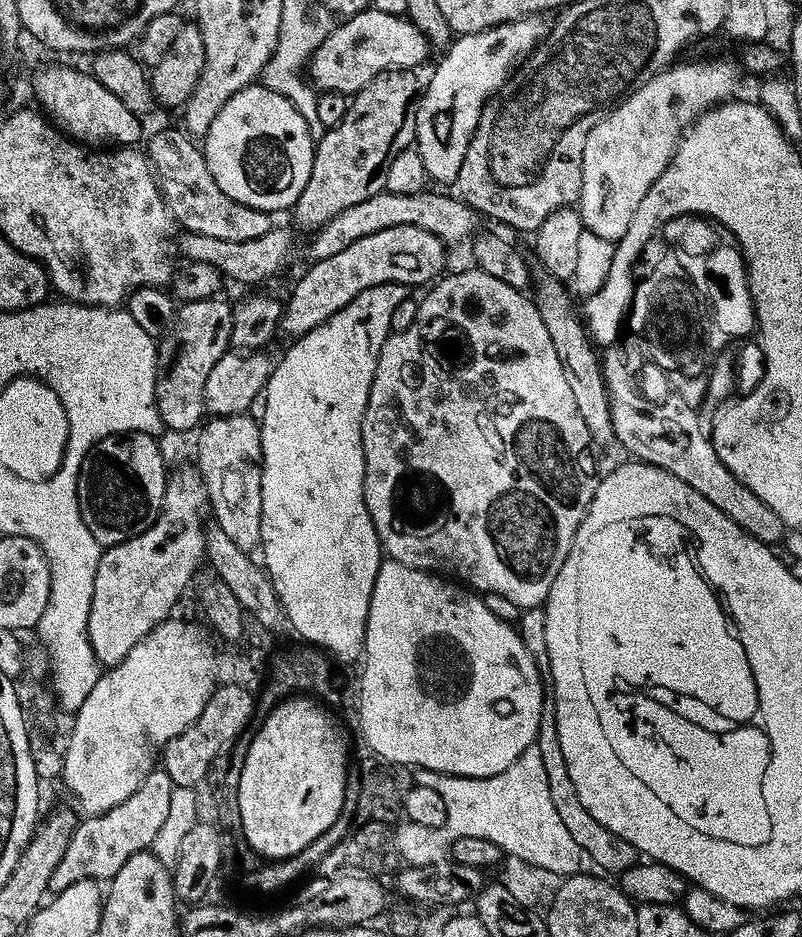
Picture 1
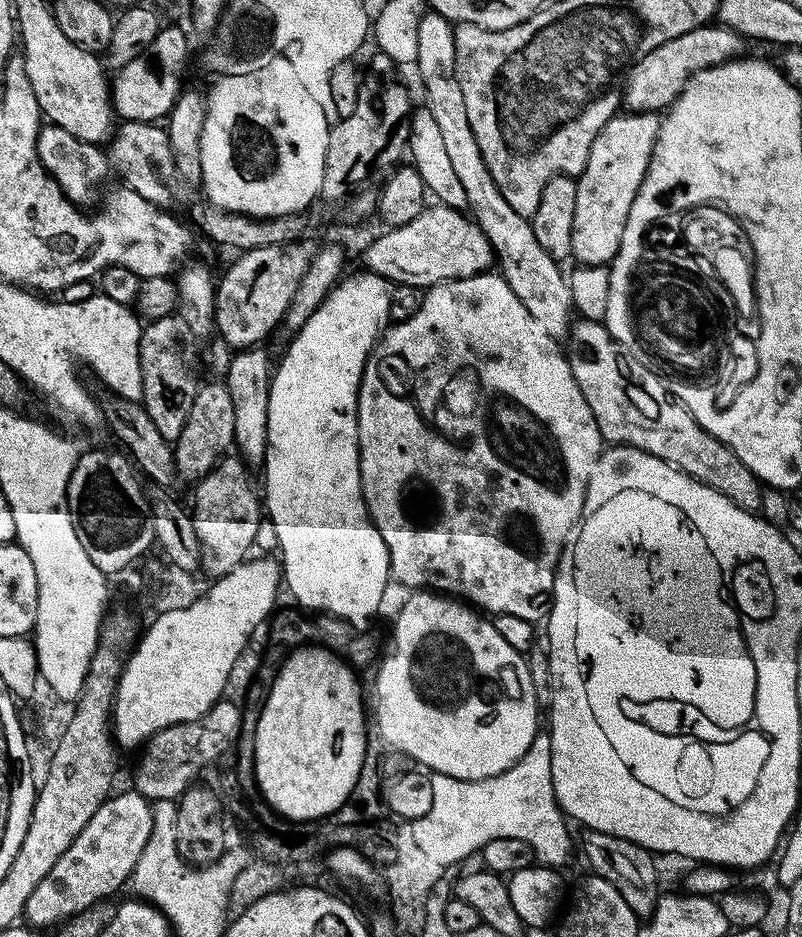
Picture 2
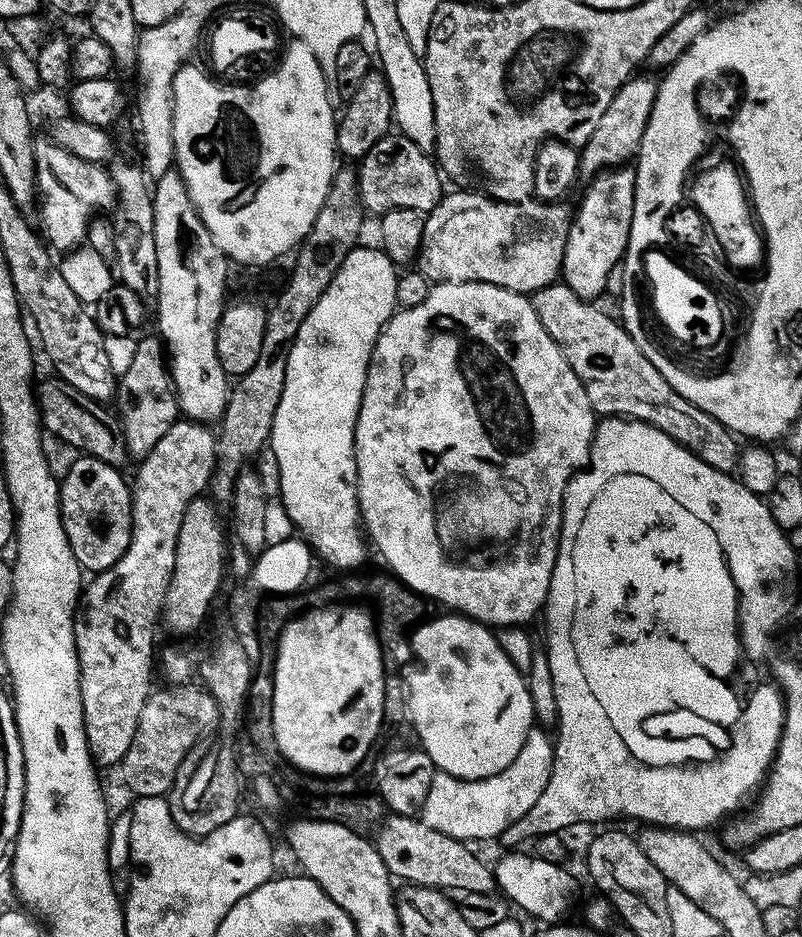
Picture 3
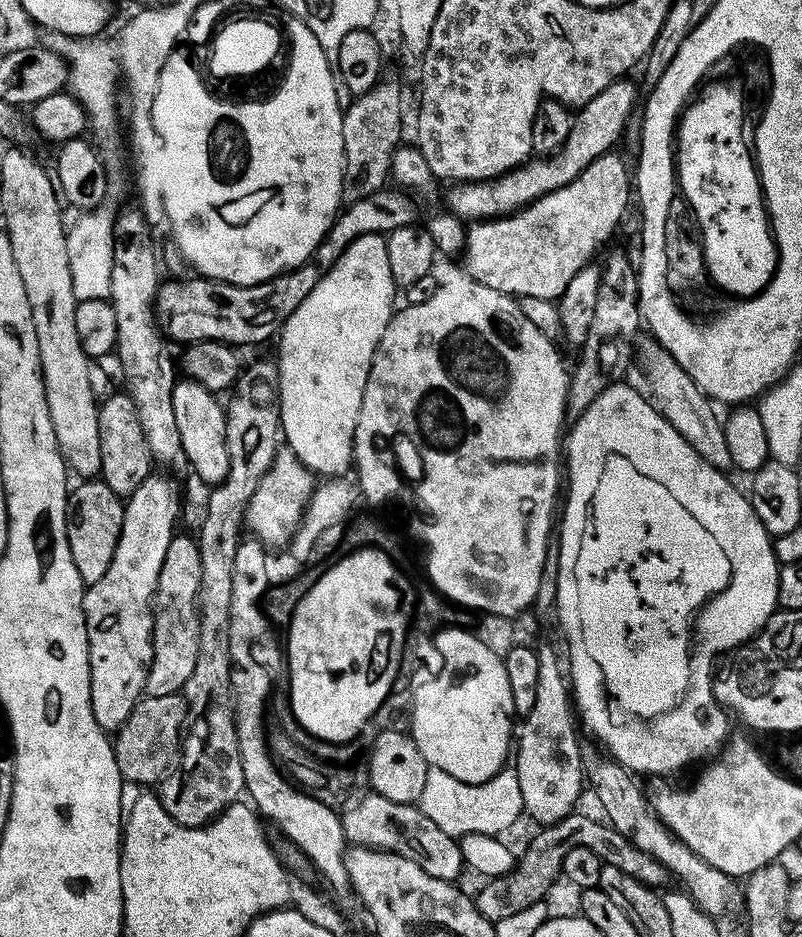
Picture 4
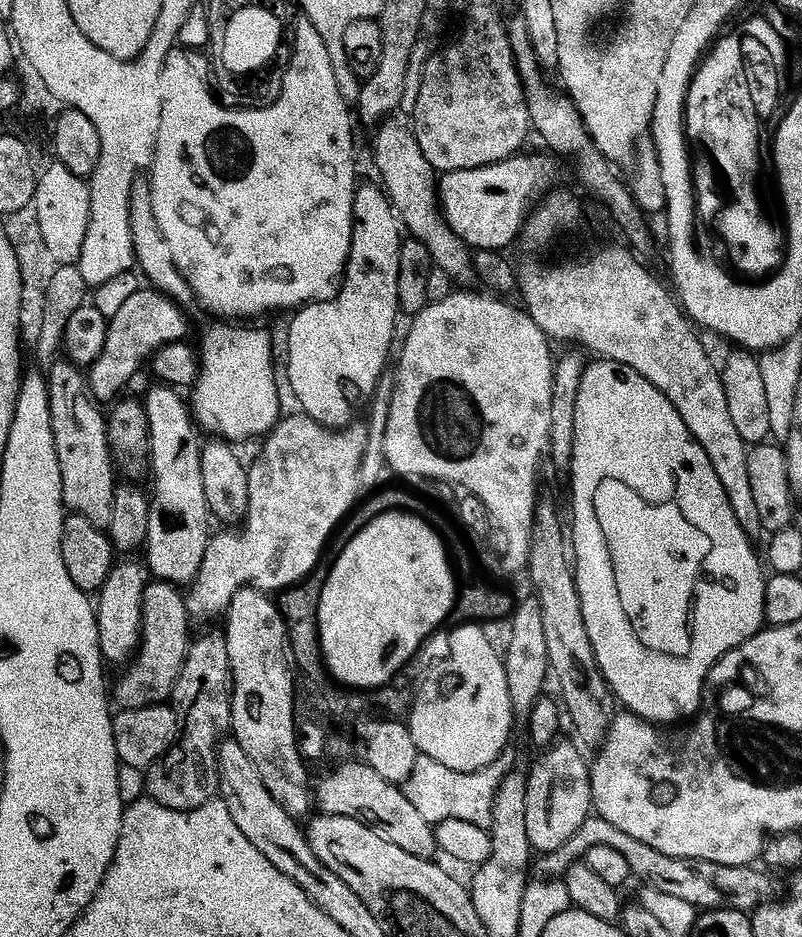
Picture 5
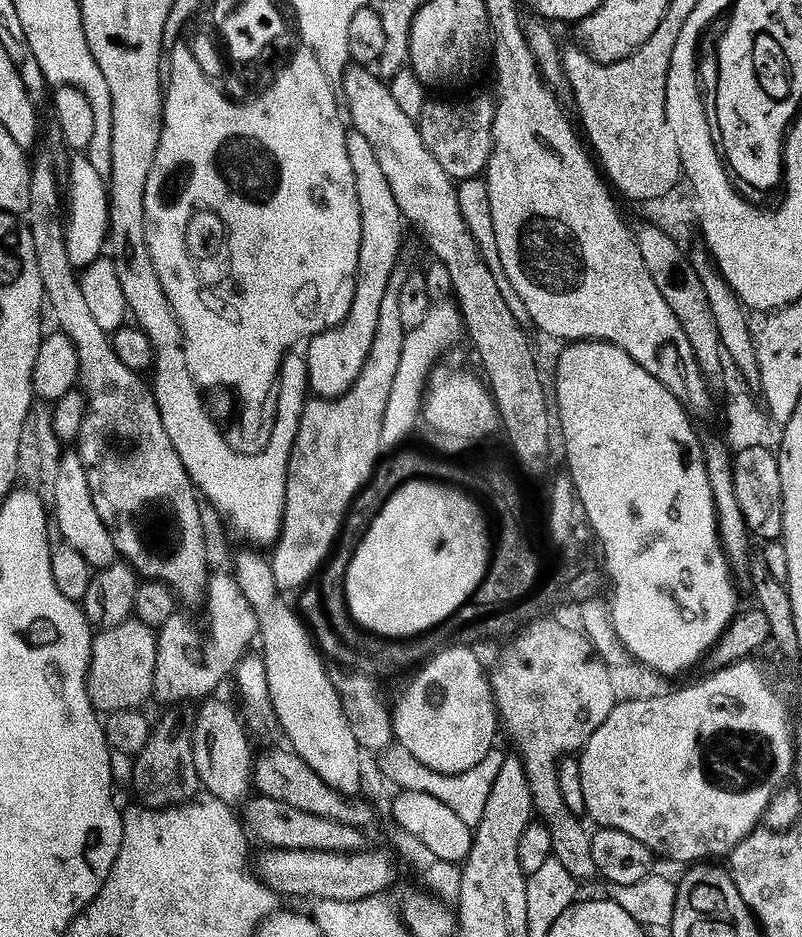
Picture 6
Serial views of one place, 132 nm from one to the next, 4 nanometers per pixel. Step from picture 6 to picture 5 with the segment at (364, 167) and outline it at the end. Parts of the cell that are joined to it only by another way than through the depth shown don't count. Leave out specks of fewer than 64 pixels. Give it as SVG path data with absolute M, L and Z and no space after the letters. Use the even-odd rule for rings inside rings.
M361 183L352 194L352 237L344 275L329 308L304 306L288 324L288 384L301 404L303 415L325 428L343 429L353 423L356 407L377 391L376 379L388 360L398 317L398 254L402 225L391 199L379 183Z

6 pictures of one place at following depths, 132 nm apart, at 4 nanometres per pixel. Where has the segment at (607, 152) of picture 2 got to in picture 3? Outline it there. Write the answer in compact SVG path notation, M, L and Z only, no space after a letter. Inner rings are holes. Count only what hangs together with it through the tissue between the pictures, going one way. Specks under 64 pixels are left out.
M617 166L601 171L589 184L592 185L585 190L580 209L575 209L560 270L563 283L568 284L578 298L596 302L603 292L609 291L610 274L617 271L616 263L625 259L628 250L630 222L634 218L636 174L631 167Z

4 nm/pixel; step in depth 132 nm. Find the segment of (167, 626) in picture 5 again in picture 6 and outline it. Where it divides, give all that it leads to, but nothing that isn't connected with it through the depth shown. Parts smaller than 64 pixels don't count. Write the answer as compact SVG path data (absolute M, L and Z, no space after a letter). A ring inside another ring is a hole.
M129 618L118 626L99 629L93 635L88 663L88 697L97 713L139 709L150 700L154 682L156 632L153 625Z

